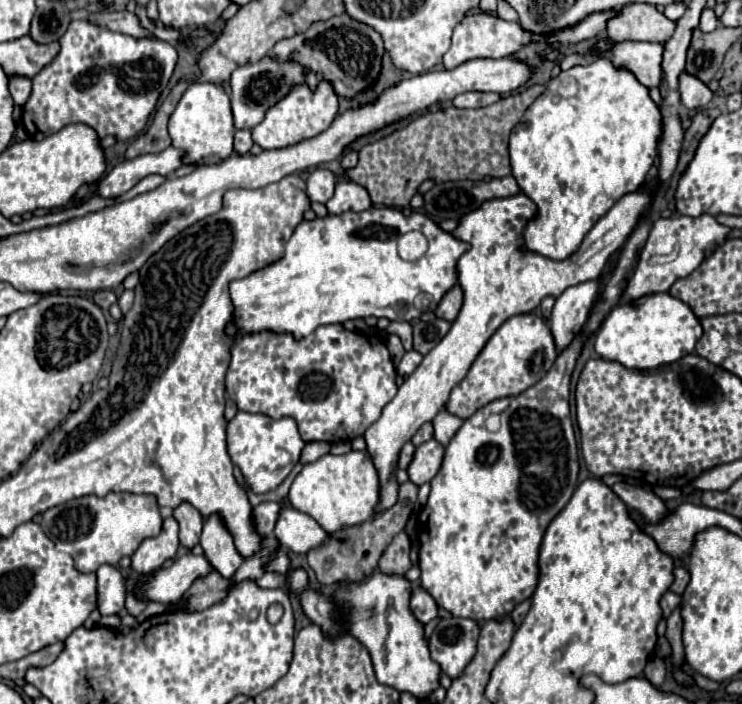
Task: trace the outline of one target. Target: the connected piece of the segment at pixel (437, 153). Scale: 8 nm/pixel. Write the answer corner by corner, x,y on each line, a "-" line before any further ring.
533,85
521,93
501,97
497,103
481,109
457,109
449,107
437,113
425,113
415,117
407,127
365,145
359,151
357,167
349,169
347,175
363,185
373,205
387,207
409,207
411,197
419,185
427,179
435,183
445,181
481,181
483,177
505,177
511,175
509,165
509,135
519,123
525,109
545,91
545,85

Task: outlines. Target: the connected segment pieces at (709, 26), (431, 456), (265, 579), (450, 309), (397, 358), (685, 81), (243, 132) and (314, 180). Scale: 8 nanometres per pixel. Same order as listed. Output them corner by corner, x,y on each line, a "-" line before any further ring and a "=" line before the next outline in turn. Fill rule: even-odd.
703,9
699,29
701,29
703,33
709,33
709,31
715,31
715,29
717,29
717,25
719,25
719,21
717,21
715,11
713,11
713,9
=
435,439
427,441
427,443
421,443
415,451
415,457
407,469
409,473
409,479
415,483
415,485
423,485
423,483
429,483
439,467
441,467
441,461
443,461
443,445
437,443
=
266,572
262,578
256,580
256,583
261,588
282,588
285,584
285,576
274,572
=
455,285
439,303
435,315
445,319
445,321
455,321
455,317
459,315
461,311
461,305
463,305
463,289
459,285
=
389,335
389,337
387,337
387,347
389,347
389,351
391,351
393,363
397,365
397,363
401,361
403,353
405,353
405,349
403,349
403,345
401,345
399,337
397,337
397,335
=
681,71
681,75
679,75
679,97
681,97
679,101
685,109
697,109
697,107
707,105
713,99
713,93
703,81
689,75
687,71
=
239,129
239,131
235,133
235,153
245,155
245,153
249,153
251,145
253,145
253,141
251,141
251,131
249,131
249,129
=
315,169
307,177
307,197
317,203
327,203
335,193
335,175
329,169

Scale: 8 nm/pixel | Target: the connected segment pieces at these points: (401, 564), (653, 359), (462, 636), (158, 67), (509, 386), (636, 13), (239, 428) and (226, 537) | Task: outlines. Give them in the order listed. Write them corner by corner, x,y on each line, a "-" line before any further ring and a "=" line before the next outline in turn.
401,531
399,535
395,535
395,539
389,543
389,547
385,549
383,557
381,557
381,571
387,573
399,573
405,575
405,571
411,567
411,559
409,559
409,551
411,551
411,543
405,531
=
653,293
613,307
595,335
595,351
603,359
617,361
627,369
655,369
693,353
701,333
701,323
687,303
669,293
=
441,619
433,635
429,637
431,659
441,665
443,673
447,673
451,679
457,679
475,657
477,637
479,623
475,623
473,619
=
73,19
65,35
59,39
61,51
59,55
33,77
33,93
29,101
23,105
23,125
31,139
43,139
59,129
83,123
91,127
99,137
113,135
117,141
127,141
137,137
149,121
149,115
155,109
155,103
161,91
167,87
171,73
177,63
177,51
173,45
153,39
153,37
131,37
115,31
107,31
103,27
95,27
85,19
=
533,313
515,315
515,317
507,319
491,335
491,339
487,341
483,351
477,355
471,369
463,377
463,381
459,381
451,389
445,409
461,419
467,419
477,409
481,409
483,405
487,405
495,399
515,397
515,395
523,393
525,389
529,389
531,385
535,385
551,369
555,357
557,357
555,341
553,341
553,335
551,335
547,323
=
627,3
607,21
607,37
621,41
657,41
665,43
675,31
675,23
649,3
=
237,411
237,415
227,423
229,455
255,493
267,493
275,489
291,473
303,447
305,441
301,439
297,423
291,417
271,419
263,413
=
209,515
203,521
203,533
199,545
205,551
207,561
223,577
235,575
237,567
243,563
243,555
235,547
235,539
219,515

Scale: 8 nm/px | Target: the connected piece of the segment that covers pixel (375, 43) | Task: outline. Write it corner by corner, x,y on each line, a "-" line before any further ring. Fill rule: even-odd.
347,13
313,23
309,31
295,35
291,39
279,41
271,49
271,57
277,61
297,61
301,65
307,65
315,73
329,79
337,91
337,95
353,97
373,81
377,81
381,71
381,57
383,57
383,41
381,35
375,33
371,27
363,23
355,23

